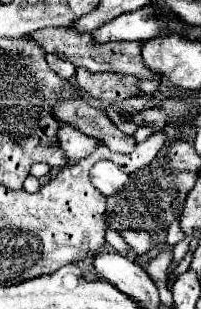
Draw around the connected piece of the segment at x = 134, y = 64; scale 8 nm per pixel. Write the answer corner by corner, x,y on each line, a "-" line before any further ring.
38,29
34,33
28,35
30,41
36,41
42,45
42,49
46,53
52,53
64,61
70,61
76,67
86,67
92,73
98,71
114,71
114,73
122,73
122,75
134,75
138,79
162,79
158,73
150,71
148,67
144,67
142,61
142,41
108,41
108,43
96,43
94,37
90,33
70,33
70,29

